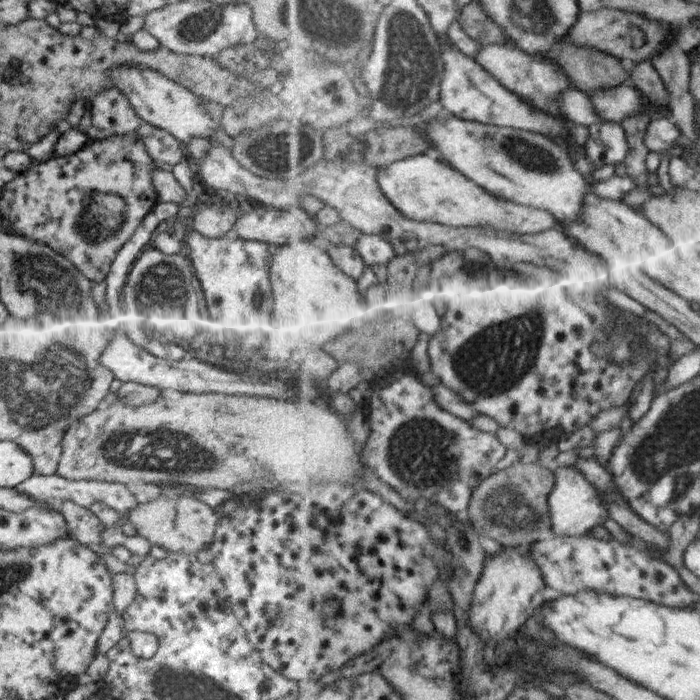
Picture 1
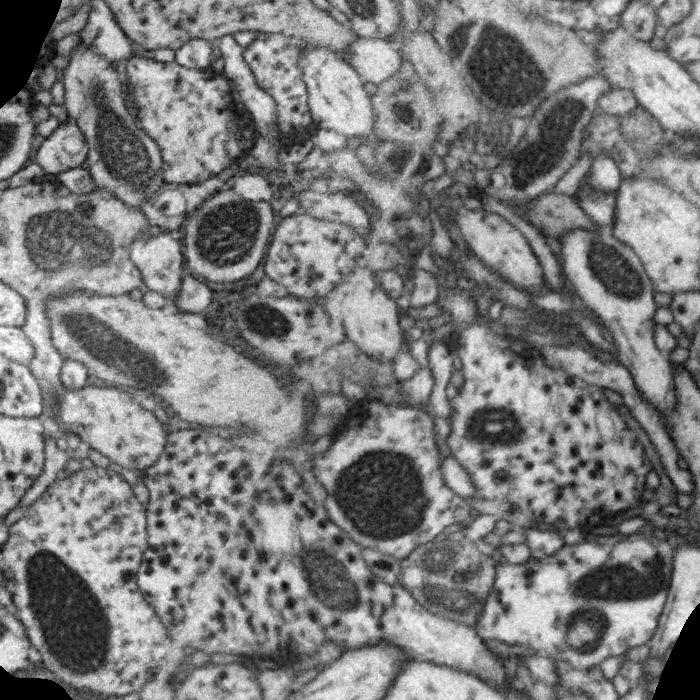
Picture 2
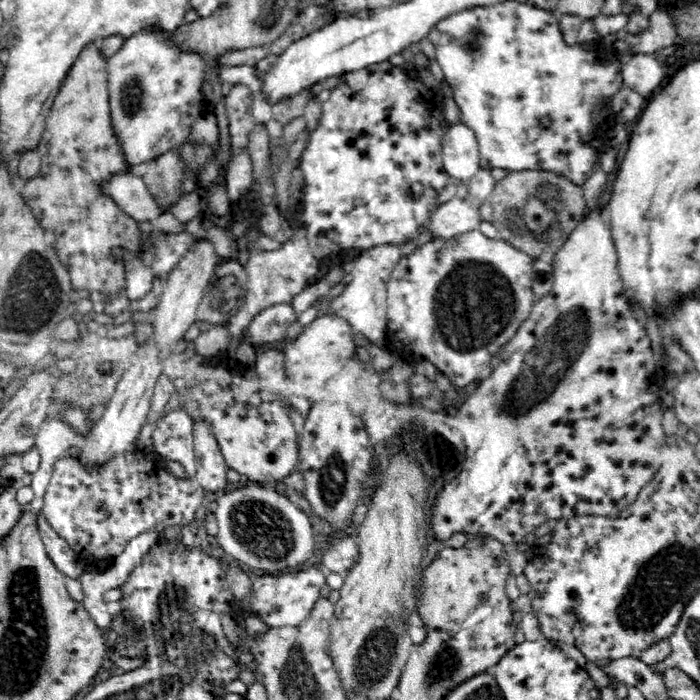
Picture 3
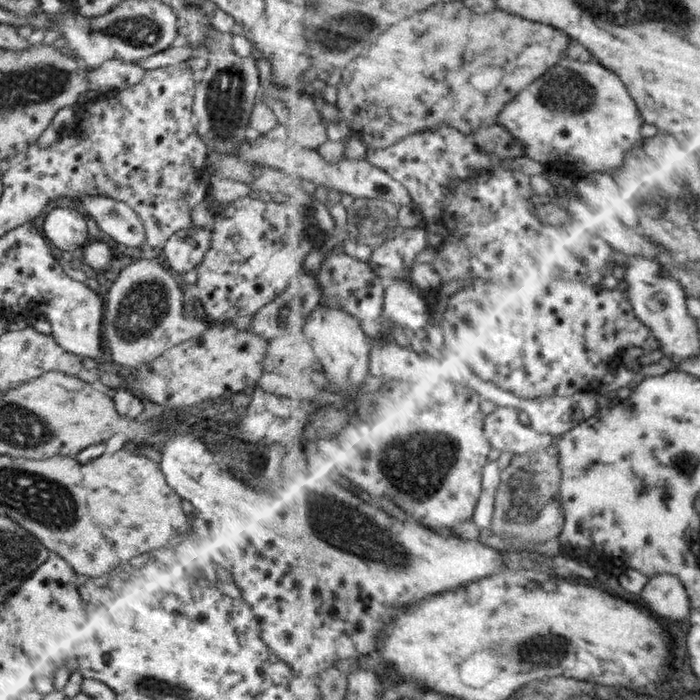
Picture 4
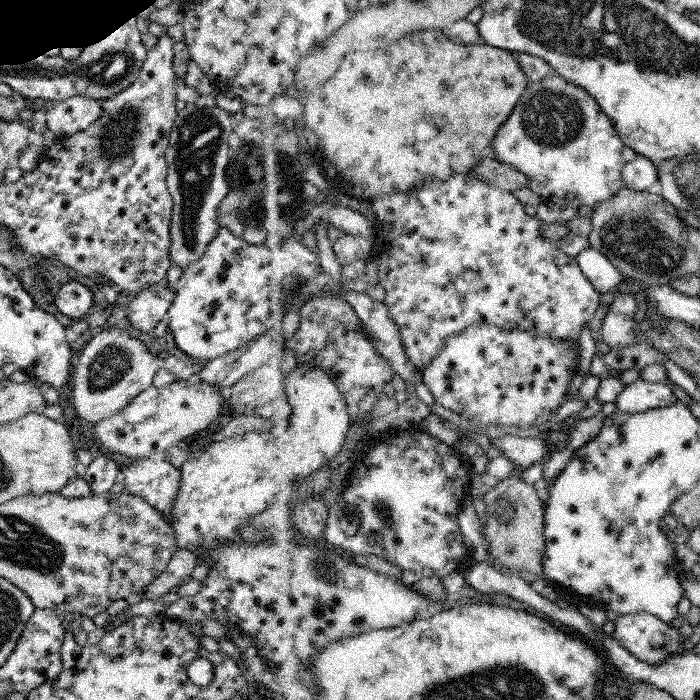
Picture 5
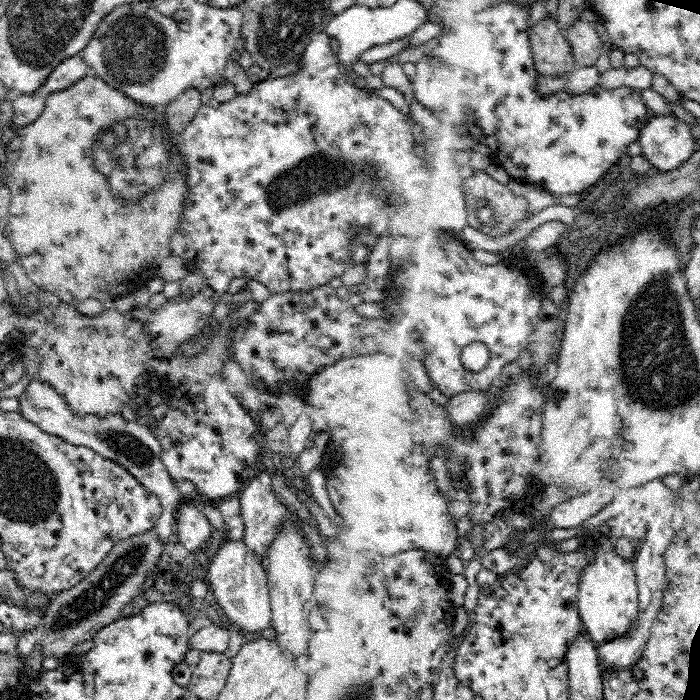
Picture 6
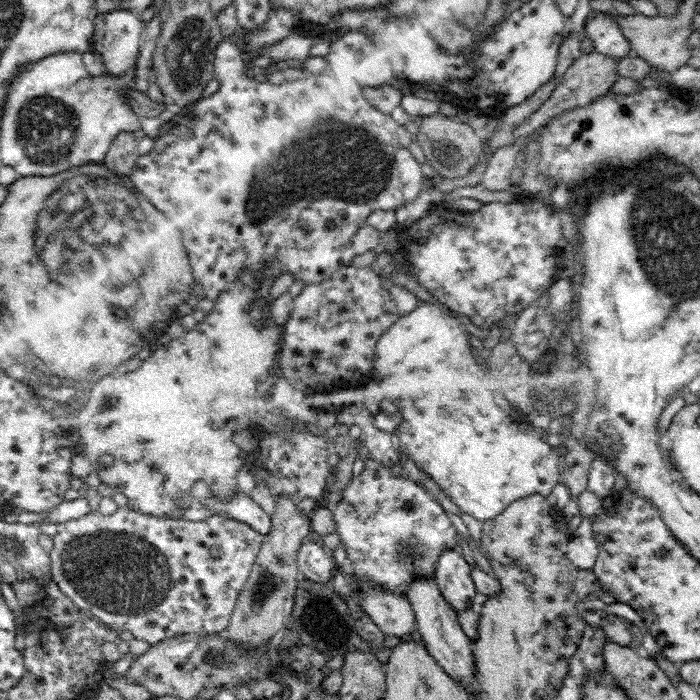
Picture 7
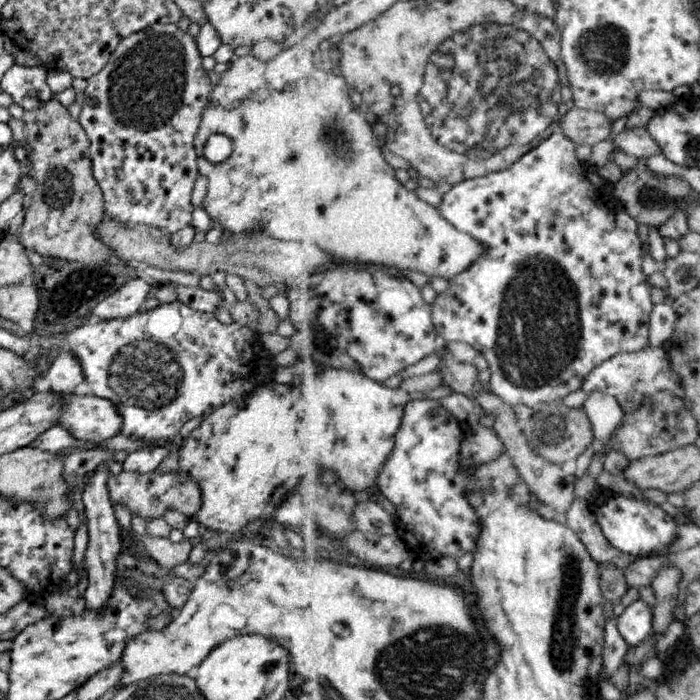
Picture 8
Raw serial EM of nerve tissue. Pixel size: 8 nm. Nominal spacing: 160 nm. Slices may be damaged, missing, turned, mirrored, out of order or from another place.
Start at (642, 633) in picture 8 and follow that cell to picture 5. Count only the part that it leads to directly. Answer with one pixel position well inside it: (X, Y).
(646, 637)

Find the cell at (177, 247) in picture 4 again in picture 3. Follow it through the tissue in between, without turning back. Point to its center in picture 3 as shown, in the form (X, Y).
(210, 474)

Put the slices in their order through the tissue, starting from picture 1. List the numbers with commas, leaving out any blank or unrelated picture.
1, 2, 3, 4, 5, 6, 7, 8

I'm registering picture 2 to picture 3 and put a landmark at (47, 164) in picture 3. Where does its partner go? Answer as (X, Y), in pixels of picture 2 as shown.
(629, 123)

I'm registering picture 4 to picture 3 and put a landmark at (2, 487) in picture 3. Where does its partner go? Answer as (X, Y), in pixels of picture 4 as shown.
(146, 38)

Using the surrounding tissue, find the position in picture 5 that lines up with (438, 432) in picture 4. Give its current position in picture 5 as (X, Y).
(416, 472)

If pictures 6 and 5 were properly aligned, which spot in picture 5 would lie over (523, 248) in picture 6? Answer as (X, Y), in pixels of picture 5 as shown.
(491, 547)

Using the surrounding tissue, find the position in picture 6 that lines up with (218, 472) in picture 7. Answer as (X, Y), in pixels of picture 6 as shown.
(143, 426)

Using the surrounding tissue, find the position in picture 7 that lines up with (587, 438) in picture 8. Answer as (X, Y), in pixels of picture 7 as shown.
(442, 110)

